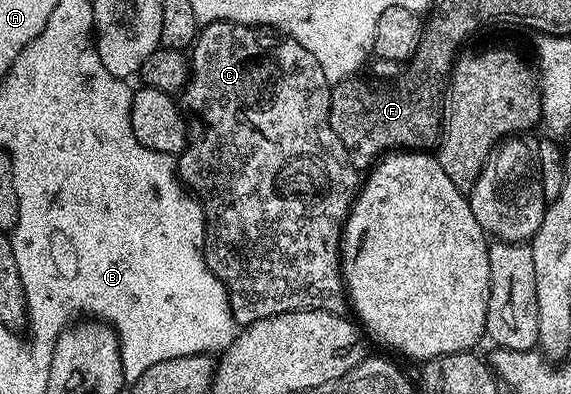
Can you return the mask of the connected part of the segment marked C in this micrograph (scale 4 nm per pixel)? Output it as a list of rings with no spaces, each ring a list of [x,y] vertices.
[[[207,22],[198,29],[197,40],[191,47],[193,59],[188,62],[186,55],[179,50],[158,48],[147,56],[139,71],[140,81],[144,85],[155,88],[170,96],[185,86],[185,102],[183,110],[187,115],[189,139],[185,149],[176,159],[177,176],[182,183],[199,199],[205,210],[205,245],[203,253],[209,271],[225,284],[229,291],[229,307],[238,327],[244,328],[271,316],[279,316],[283,312],[299,312],[300,310],[322,310],[332,314],[344,315],[347,310],[345,279],[341,273],[341,235],[349,209],[357,197],[359,189],[359,171],[351,164],[343,144],[339,144],[339,136],[329,123],[330,83],[325,81],[319,68],[319,60],[294,40],[280,32],[270,32],[265,28],[244,26],[234,22]]]

